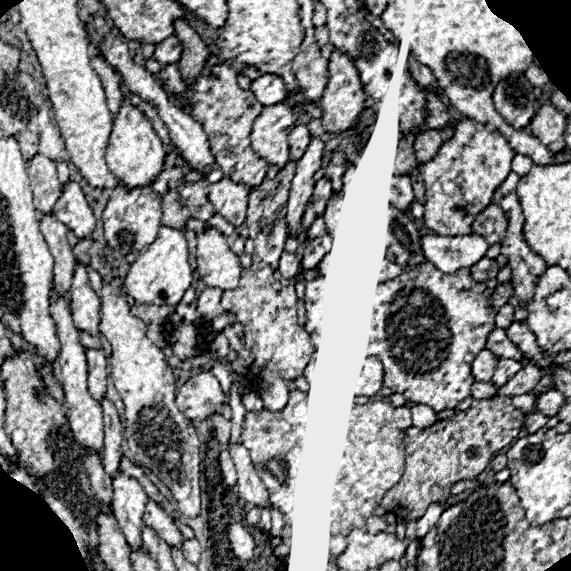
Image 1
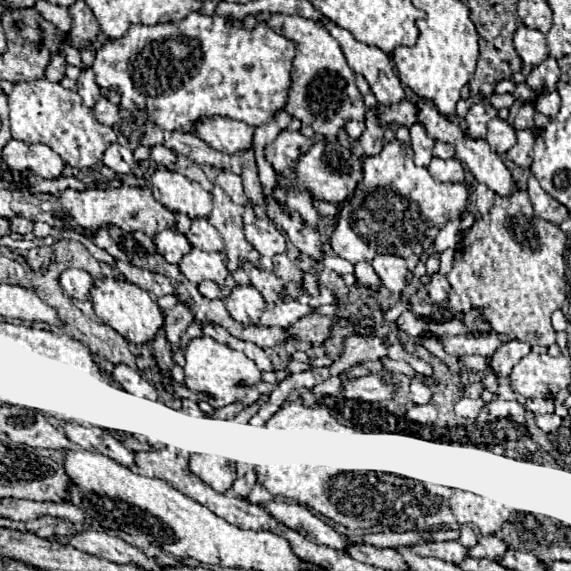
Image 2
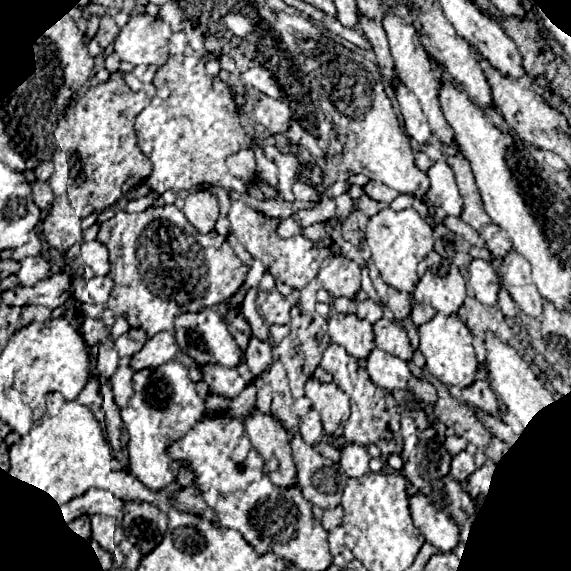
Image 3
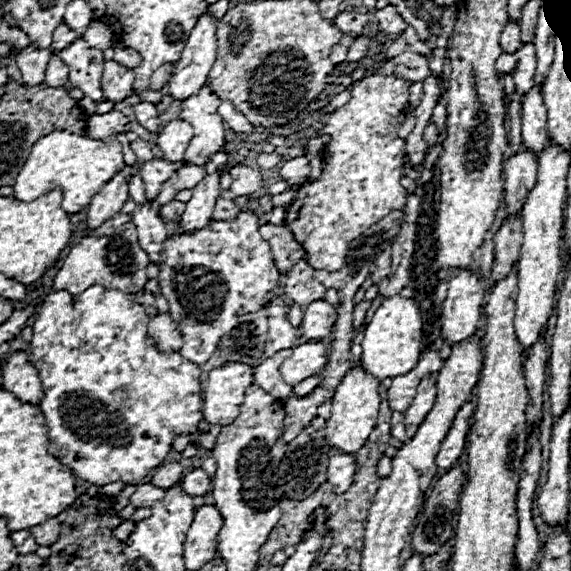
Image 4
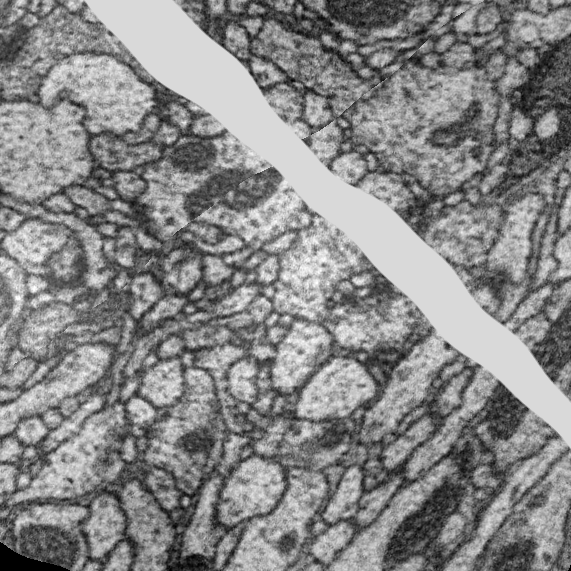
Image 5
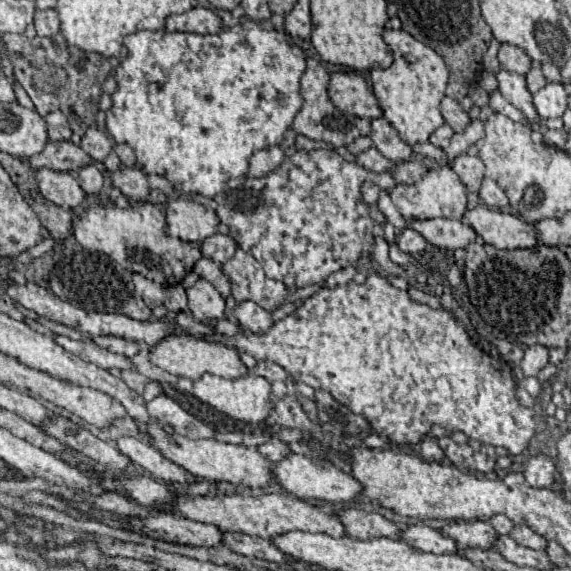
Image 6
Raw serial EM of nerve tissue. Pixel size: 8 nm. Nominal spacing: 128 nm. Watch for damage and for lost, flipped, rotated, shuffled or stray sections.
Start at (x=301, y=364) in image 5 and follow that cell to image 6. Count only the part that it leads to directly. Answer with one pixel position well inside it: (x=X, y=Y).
(x=255, y=320)

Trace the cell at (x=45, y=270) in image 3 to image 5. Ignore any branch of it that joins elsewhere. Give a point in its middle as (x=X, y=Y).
(x=237, y=1)

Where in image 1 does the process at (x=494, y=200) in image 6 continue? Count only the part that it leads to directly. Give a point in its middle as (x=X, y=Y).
(x=534, y=422)

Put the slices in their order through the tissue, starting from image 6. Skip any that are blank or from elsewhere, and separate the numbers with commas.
6, 4, 2, 3, 1, 5

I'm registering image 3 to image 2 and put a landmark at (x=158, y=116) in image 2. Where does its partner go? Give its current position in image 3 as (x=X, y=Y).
(x=299, y=473)

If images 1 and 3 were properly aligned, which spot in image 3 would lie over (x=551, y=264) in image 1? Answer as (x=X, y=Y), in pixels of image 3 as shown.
(x=67, y=398)

